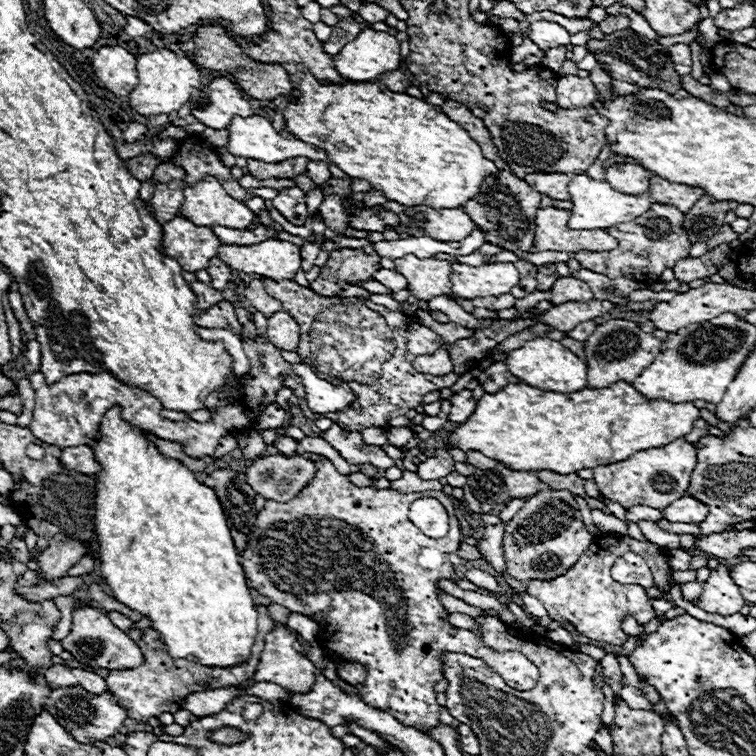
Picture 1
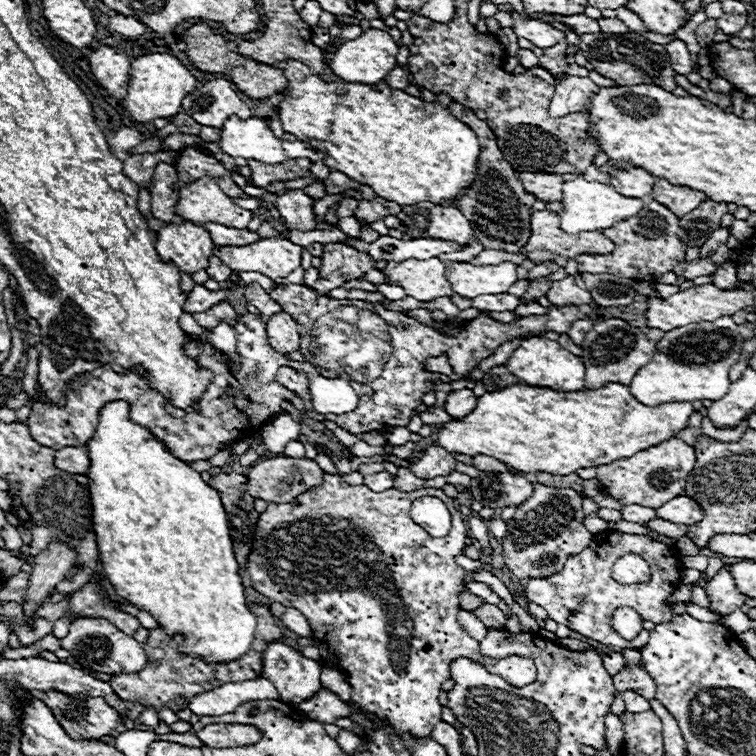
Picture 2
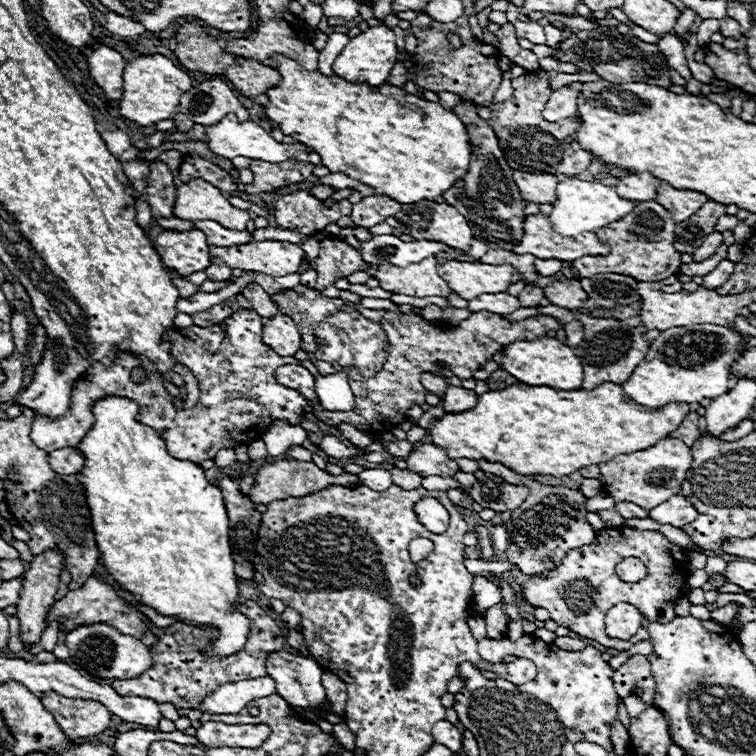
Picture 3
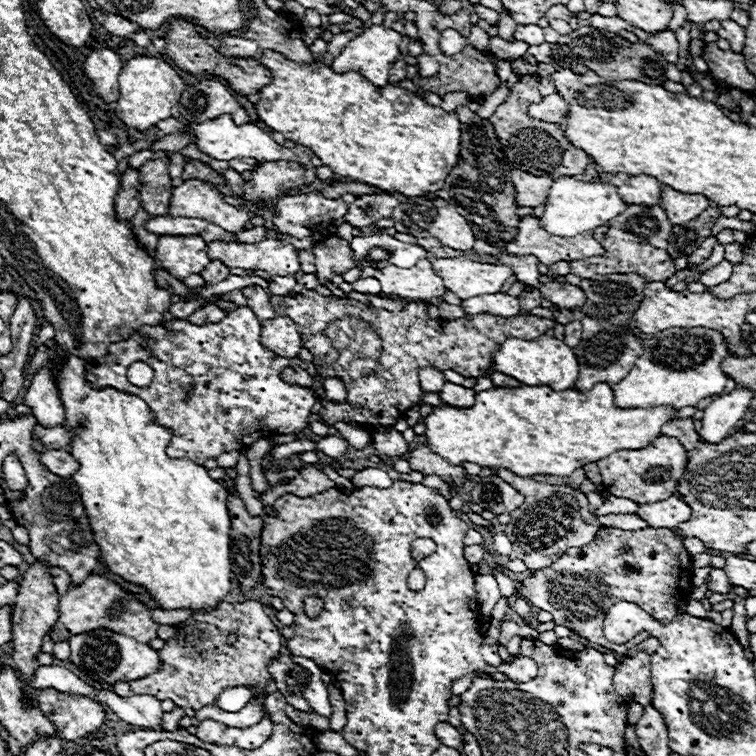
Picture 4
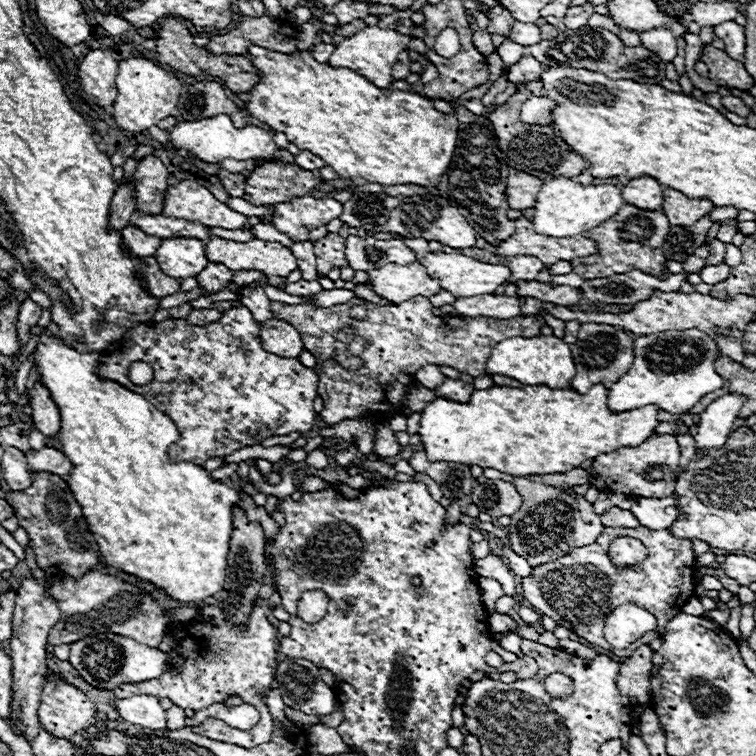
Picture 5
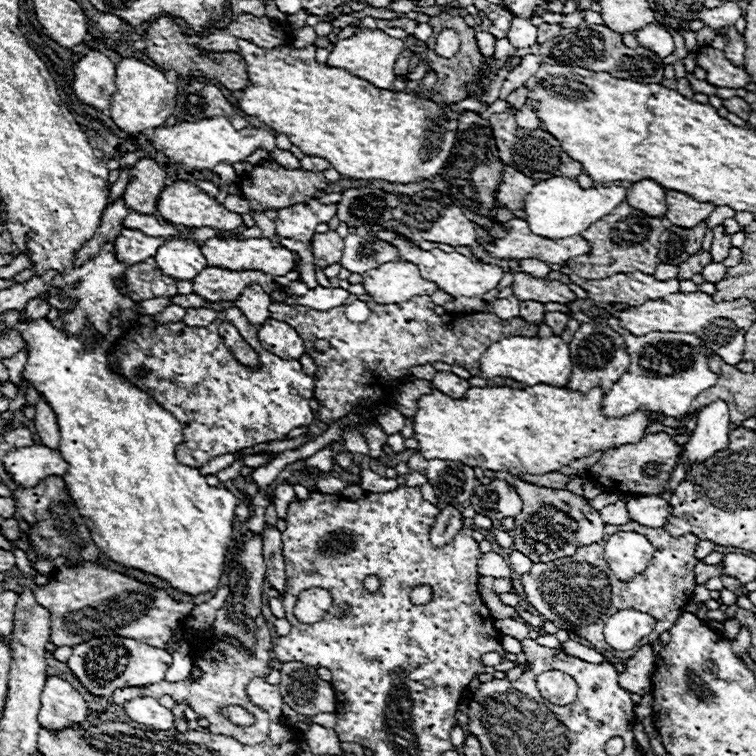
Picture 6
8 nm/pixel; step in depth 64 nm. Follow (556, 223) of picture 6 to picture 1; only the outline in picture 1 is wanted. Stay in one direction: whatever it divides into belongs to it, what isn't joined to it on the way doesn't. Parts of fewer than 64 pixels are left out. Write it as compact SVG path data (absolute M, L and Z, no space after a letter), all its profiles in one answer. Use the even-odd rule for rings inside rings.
M578 174L572 178L568 184L568 194L572 202L572 216L568 220L570 230L598 230L598 228L610 228L618 222L628 222L638 218L650 208L648 198L644 196L630 196L630 194L620 194L616 192L608 182L592 180L584 174Z

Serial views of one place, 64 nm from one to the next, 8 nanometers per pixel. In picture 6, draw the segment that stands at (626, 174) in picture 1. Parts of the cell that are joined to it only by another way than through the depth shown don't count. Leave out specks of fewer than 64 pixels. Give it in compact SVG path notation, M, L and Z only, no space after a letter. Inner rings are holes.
M642 180L642 182L632 184L632 188L628 188L626 202L654 218L664 218L668 210L664 188L656 184L654 180Z

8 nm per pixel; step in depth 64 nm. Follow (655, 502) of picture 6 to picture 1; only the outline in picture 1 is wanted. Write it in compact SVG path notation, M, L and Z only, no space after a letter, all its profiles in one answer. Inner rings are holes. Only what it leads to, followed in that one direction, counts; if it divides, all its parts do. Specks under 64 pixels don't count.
M690 496L678 498L662 510L662 516L668 522L684 522L684 524L700 524L706 518L706 514L708 514L708 508Z

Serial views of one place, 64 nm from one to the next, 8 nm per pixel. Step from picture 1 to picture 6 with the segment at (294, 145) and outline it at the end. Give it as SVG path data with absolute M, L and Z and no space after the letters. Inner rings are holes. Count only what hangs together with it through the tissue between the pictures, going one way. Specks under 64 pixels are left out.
M206 118L202 122L182 122L170 128L164 126L156 128L152 146L172 164L182 164L188 170L202 172L202 170L212 170L220 162L228 162L228 164L240 162L246 156L250 156L256 148L264 148L270 152L276 148L276 138L262 128L234 130L226 118ZM304 156L304 158L300 160L300 164L302 164L304 170L310 170L310 172L324 172L324 170L332 168L330 162L326 162L326 160L322 160L322 158L316 158L316 156Z

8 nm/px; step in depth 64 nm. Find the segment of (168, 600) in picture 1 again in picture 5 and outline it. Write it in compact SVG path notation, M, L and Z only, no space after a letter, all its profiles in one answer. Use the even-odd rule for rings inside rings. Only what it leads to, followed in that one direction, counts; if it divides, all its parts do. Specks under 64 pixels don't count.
M42 330L32 362L38 368L40 382L48 386L48 392L60 410L60 450L74 464L66 482L82 506L82 514L106 564L156 584L172 600L198 602L218 594L226 578L232 510L240 502L238 492L222 482L214 482L200 466L172 462L168 458L168 448L180 438L176 424L144 396L114 380L102 380L98 376L98 352L80 354L50 330Z

